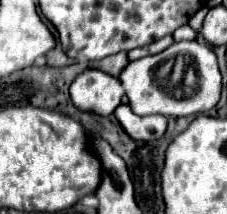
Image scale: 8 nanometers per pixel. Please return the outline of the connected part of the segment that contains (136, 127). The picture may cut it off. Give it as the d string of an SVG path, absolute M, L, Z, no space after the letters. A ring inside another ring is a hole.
M121 104L115 112L115 118L125 128L125 132L137 140L137 142L149 142L157 140L167 130L167 118L165 116L137 116L129 104Z

